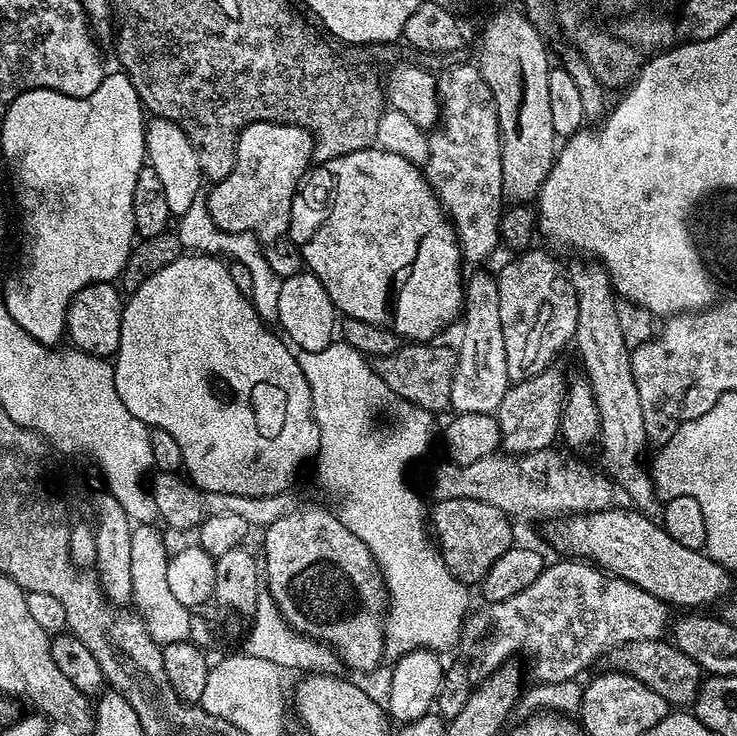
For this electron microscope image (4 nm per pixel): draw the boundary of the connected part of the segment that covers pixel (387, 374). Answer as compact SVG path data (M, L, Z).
M404 342L394 354L375 357L374 367L378 378L386 382L393 397L401 396L408 404L417 404L425 413L448 412L452 399L450 386L456 369L456 354L450 347L435 348L432 342Z

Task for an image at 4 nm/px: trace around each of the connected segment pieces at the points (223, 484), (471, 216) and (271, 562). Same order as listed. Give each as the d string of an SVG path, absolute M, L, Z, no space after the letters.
M181 254L177 260L170 262L170 266L162 266L162 270L158 270L158 274L150 274L150 278L146 278L146 282L142 282L142 286L138 286L138 290L124 300L120 345L114 357L116 369L114 382L118 396L122 398L126 410L130 410L130 414L134 414L134 418L138 418L142 423L148 425L149 429L166 430L166 434L171 434L177 440L178 446L182 446L183 471L186 473L187 479L199 488L201 493L269 496L287 492L293 487L292 479L295 478L300 463L307 456L315 457L320 447L320 431L312 413L310 386L306 382L306 374L302 374L293 349L275 331L273 331L274 333L268 332L269 325L256 313L256 308L246 295L245 289L243 292L236 285L235 278L228 273L227 266L229 267L229 265L223 259L213 256L212 254Z
M475 63L472 64L452 64L444 73L436 76L436 98L440 101L440 118L438 123L431 129L428 138L428 161L422 165L422 171L428 184L432 188L432 192L440 200L440 207L443 208L445 216L452 229L456 232L456 242L460 245L460 255L465 261L468 260L472 266L480 266L484 259L491 254L495 248L501 247L500 243L500 214L502 211L502 201L505 199L502 186L502 155L500 149L500 130L498 128L498 114L494 106L494 98L490 94L490 86L486 86L486 82L482 78L479 67Z
M298 506L293 512L282 514L282 518L278 518L278 522L274 522L268 528L263 529L262 536L264 536L262 572L266 577L266 591L274 598L284 621L300 635L308 636L312 640L319 640L321 644L328 645L336 653L336 657L339 658L345 669L353 668L356 672L368 672L371 668L378 667L380 660L385 659L384 621L388 606L388 589L384 586L384 575L380 572L380 568L376 565L376 559L372 557L366 544L340 521L339 515L335 511L327 512L324 508L304 508L304 506Z

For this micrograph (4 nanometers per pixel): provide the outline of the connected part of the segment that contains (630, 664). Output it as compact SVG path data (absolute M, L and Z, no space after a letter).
M667 639L619 644L617 648L605 652L602 660L603 663L608 663L605 665L611 671L624 672L628 676L638 678L638 682L650 686L654 694L662 694L662 698L666 698L669 706L691 705L700 693L702 673L698 662L694 662L694 658L686 658L686 654L682 654L682 650L678 650L676 645Z

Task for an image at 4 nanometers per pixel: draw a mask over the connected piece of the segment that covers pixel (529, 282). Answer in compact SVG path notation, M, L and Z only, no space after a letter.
M533 246L526 252L513 255L511 257L512 261L510 261L501 272L498 272L498 275L496 276L496 281L498 282L498 311L502 317L502 342L506 342L506 370L508 371L509 381L512 382L528 379L531 376L539 374L544 368L549 367L549 365L555 361L552 359L554 359L567 344L569 347L569 345L573 343L576 335L576 327L578 326L578 298L576 297L576 291L571 282L568 281L562 264L560 268L559 262L551 256L553 253L551 251L548 252L543 252L539 246Z

